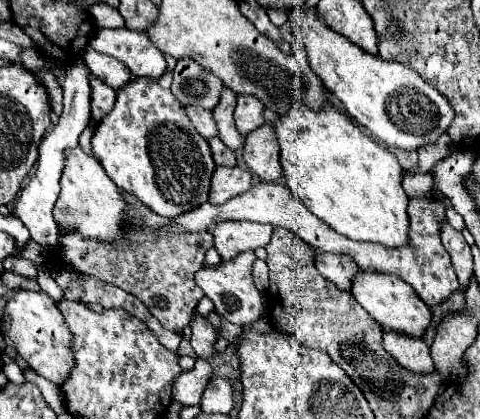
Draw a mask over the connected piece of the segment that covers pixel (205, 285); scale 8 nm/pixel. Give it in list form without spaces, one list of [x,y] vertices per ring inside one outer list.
[[[243,252],[239,256],[235,256],[229,262],[221,262],[221,266],[211,268],[211,266],[203,266],[203,270],[199,270],[195,274],[195,282],[197,286],[213,300],[215,304],[215,312],[223,318],[227,318],[229,322],[237,324],[237,326],[245,326],[245,324],[253,324],[259,318],[263,318],[265,312],[265,298],[263,294],[255,288],[253,278],[251,278],[251,266],[255,262],[255,252]]]

